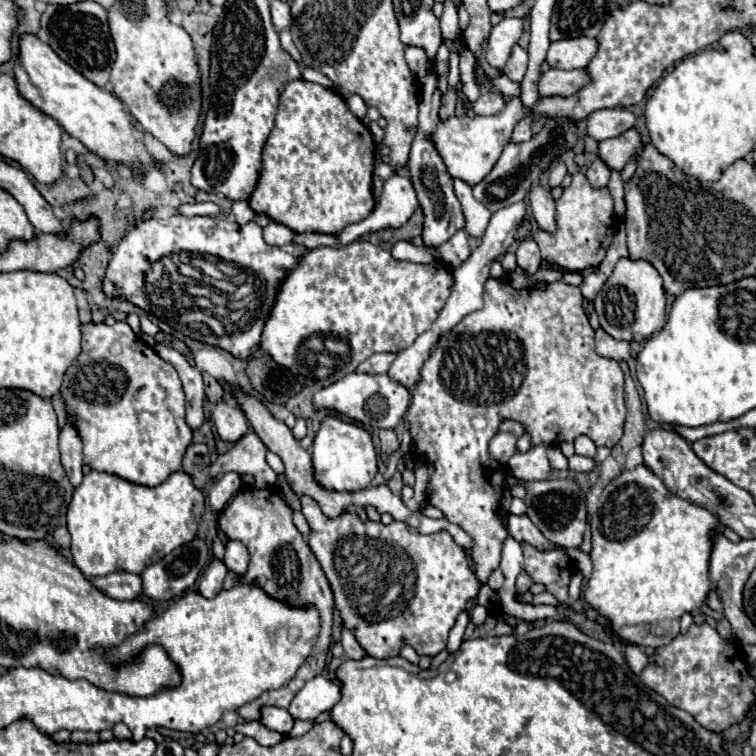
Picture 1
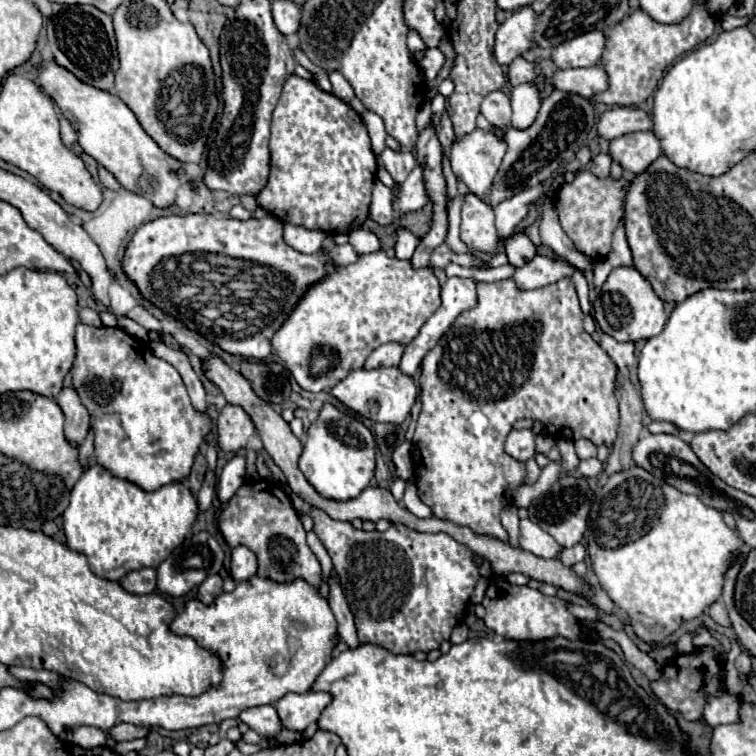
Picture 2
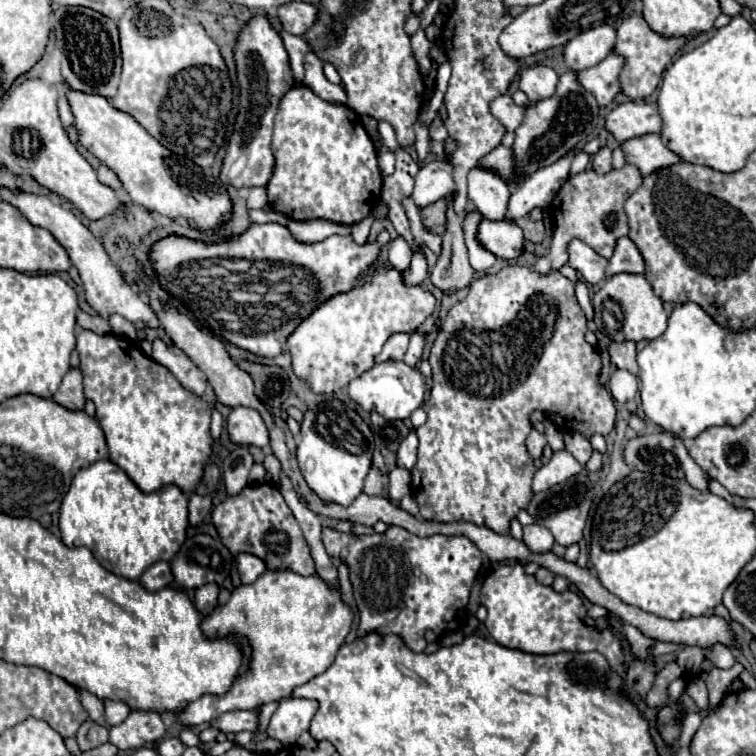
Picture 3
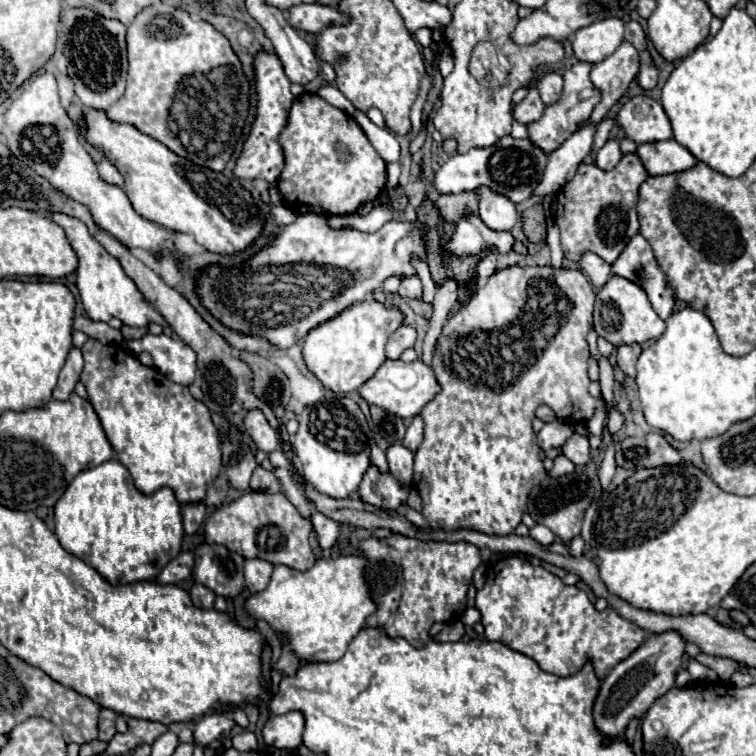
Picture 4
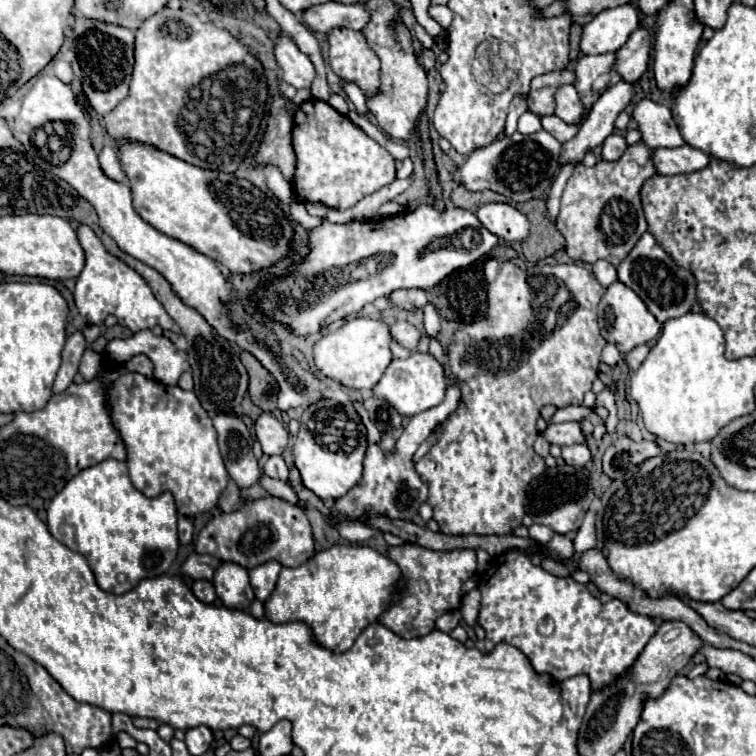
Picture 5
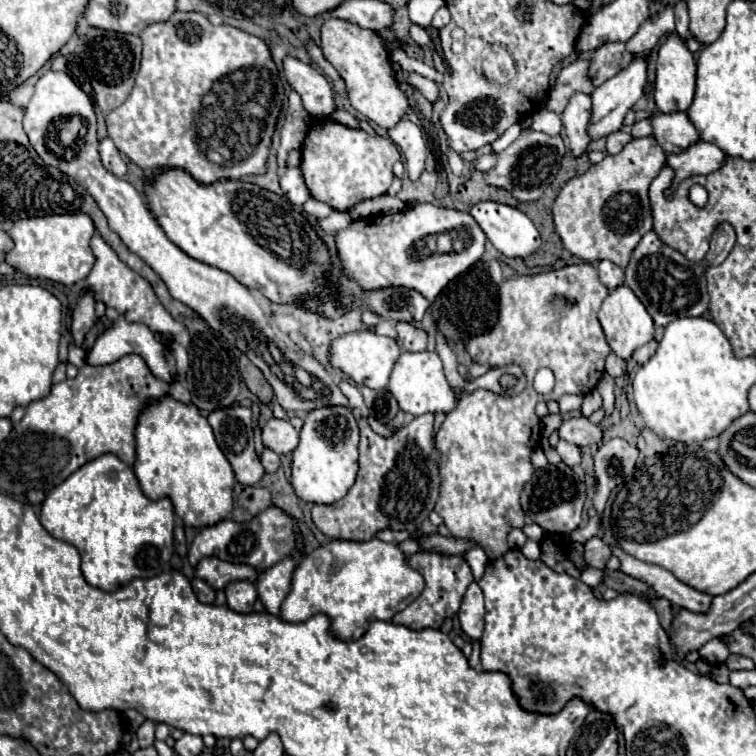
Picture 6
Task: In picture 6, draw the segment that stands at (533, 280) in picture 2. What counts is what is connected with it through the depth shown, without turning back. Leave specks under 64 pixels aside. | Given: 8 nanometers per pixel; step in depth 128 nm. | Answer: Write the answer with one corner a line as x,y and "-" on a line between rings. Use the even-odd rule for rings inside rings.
648,136
632,140
620,154
604,156
602,162
590,166
582,176
568,180
552,208
554,226
564,248
590,264
606,258
620,268
626,268
640,238
652,230
648,186
664,164
666,152
654,136

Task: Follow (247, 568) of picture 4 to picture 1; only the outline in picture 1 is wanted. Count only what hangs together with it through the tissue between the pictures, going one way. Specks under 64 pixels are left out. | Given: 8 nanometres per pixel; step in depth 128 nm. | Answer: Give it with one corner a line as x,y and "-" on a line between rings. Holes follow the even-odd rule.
228,540
226,554
224,554
224,564
228,566
228,570
242,576
248,568
248,560
250,560
248,548
240,540

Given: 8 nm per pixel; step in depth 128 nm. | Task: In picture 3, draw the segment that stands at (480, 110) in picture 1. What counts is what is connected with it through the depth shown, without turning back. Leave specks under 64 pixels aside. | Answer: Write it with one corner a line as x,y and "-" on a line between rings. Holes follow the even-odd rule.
504,94
504,96
498,96
496,100
492,100
490,104
490,112
492,116
496,116
496,120
506,128
506,130
516,130
524,118
524,108
516,106
512,102
512,96
510,94

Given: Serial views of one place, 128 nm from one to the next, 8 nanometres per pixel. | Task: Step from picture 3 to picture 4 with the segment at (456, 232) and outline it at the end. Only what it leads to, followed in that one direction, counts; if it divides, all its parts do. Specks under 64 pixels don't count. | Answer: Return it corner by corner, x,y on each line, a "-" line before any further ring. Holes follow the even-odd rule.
446,278
440,286
436,286
436,294
434,294
434,314
430,318
430,328
426,332
424,338
424,354
422,354
422,362
430,364
432,362
432,352
434,352
434,344
442,332
442,326
448,318
450,308
456,304
460,294
460,284
454,278

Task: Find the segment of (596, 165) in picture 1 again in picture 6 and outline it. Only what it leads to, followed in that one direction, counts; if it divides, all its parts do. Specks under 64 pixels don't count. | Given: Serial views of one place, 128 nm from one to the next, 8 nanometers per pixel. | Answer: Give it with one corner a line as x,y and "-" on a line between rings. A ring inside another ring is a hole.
618,130
606,138
606,154
618,154
632,140
632,136
624,130

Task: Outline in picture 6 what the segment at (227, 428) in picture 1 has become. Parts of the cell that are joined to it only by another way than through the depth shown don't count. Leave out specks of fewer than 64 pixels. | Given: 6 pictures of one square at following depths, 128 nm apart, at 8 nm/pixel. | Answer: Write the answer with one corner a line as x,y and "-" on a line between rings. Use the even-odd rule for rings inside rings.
270,418
262,428
264,448
272,448
276,454
288,454
298,446
298,432
288,420

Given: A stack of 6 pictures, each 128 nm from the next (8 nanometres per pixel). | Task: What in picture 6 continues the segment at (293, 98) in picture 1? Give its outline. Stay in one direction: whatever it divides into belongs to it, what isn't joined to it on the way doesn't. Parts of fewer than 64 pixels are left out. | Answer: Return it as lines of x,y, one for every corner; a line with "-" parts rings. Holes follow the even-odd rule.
312,118
312,132
302,144
302,176
312,198
332,206
334,210
350,210
360,200
386,194
394,180
392,166
400,160
400,152
392,140
370,136
364,130
348,128
330,118

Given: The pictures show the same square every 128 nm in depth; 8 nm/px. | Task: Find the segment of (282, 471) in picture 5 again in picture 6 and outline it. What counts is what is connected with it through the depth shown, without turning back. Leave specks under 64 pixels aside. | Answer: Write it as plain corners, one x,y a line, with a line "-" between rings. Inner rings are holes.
264,450
264,454
262,454
262,466
264,466
264,470
268,474
276,472
280,468
280,456
276,452
272,452
272,450

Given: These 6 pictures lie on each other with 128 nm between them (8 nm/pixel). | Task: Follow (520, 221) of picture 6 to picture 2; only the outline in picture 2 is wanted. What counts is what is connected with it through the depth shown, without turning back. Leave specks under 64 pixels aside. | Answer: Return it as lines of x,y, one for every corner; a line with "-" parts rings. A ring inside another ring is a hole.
490,126
488,130
474,128
470,134
464,134
462,138
456,138
452,142
450,164
452,164
454,174
468,186
468,190
472,194
480,196
484,202
488,202
488,192
492,186
492,180
498,172
498,166
500,166
504,152
506,152
506,142
504,142
502,134
504,134
504,130
500,130
496,126

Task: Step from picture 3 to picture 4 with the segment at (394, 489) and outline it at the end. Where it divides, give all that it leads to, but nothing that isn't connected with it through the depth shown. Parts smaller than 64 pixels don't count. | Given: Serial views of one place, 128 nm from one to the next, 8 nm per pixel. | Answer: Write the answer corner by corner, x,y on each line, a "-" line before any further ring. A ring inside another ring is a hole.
394,444
388,448
386,458
388,458
388,466
390,466
392,476
396,476
402,486
406,486
406,488
412,486
414,454
408,448
404,448
402,444

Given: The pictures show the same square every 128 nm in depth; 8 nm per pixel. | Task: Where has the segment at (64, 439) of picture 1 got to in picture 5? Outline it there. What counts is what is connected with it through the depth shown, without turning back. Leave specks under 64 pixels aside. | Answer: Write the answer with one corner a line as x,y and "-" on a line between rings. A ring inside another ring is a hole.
76,332
66,340
66,346
62,350
62,366
60,366
56,382
54,382
54,394
64,392
72,384
72,380
78,372
78,364
84,354
84,348
86,348
86,340
84,340
82,332

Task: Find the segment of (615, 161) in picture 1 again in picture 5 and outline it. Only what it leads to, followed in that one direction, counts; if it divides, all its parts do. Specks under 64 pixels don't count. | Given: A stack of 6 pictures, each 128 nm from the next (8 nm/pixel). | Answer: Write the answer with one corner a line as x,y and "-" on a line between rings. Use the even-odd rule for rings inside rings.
688,144
678,148
656,148
652,152
652,162
656,168
656,174
688,174
696,172
708,166
710,156
702,150
696,150

